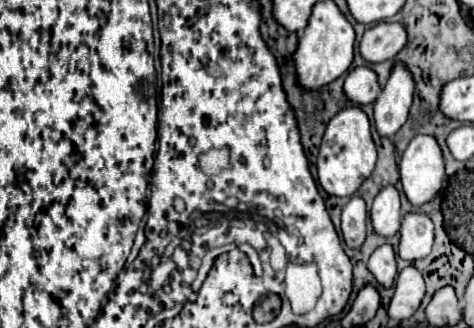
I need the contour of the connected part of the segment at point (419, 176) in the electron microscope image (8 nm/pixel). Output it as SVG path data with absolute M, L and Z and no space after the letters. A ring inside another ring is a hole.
M416 135L400 157L400 181L414 207L428 203L444 183L444 157L432 135Z

